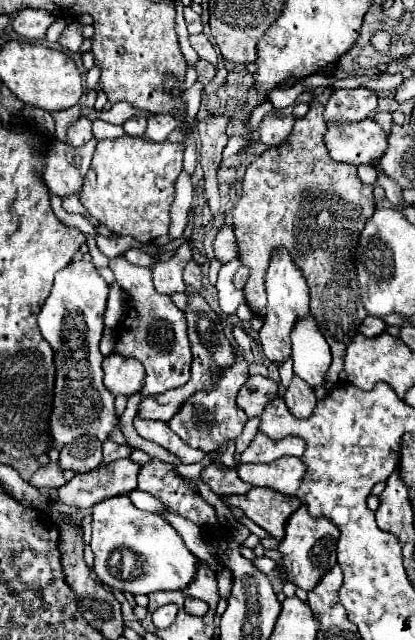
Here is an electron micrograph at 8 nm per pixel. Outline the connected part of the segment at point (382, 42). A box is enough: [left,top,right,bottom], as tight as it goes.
[371,30,393,54]

